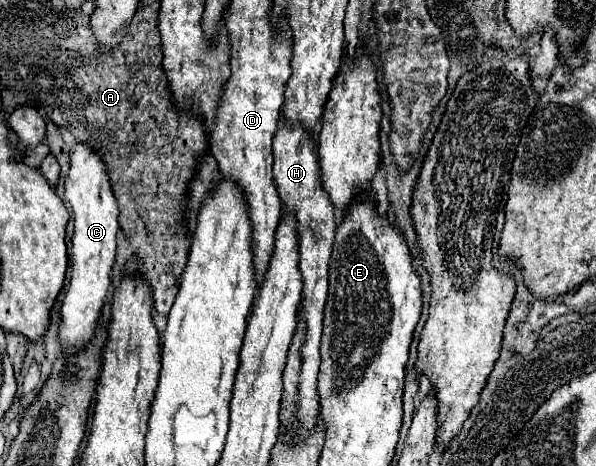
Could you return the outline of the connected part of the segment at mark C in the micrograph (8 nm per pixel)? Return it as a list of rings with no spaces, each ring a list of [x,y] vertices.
[[[75,141],[75,145],[69,151],[69,173],[65,177],[65,197],[73,209],[75,231],[73,231],[73,251],[71,251],[71,281],[61,307],[63,323],[59,325],[59,339],[63,343],[63,351],[73,355],[77,349],[85,347],[87,341],[93,337],[97,329],[97,319],[101,315],[99,311],[107,303],[107,293],[111,289],[109,277],[115,263],[115,247],[117,247],[117,231],[119,231],[117,201],[111,189],[111,181],[107,177],[107,165],[103,165],[103,159],[99,157],[99,153],[95,153],[95,149],[91,149],[91,145],[83,145],[81,141]]]

